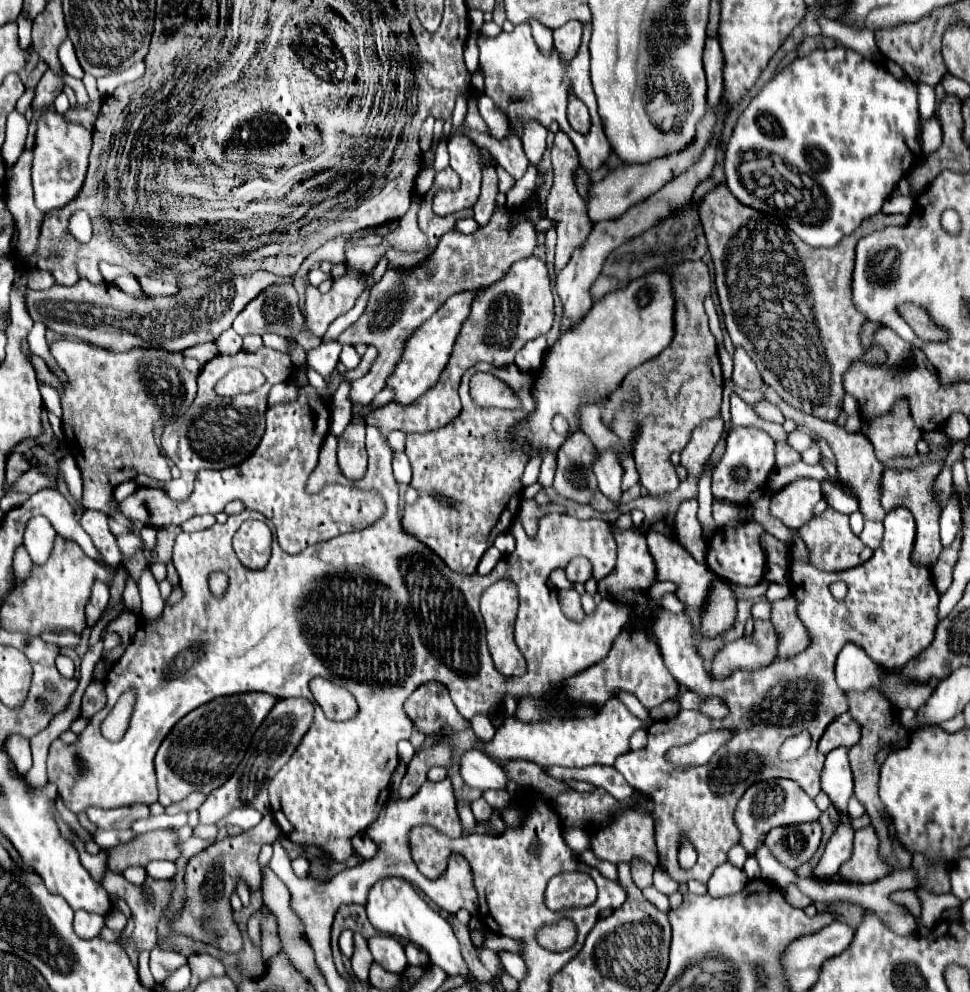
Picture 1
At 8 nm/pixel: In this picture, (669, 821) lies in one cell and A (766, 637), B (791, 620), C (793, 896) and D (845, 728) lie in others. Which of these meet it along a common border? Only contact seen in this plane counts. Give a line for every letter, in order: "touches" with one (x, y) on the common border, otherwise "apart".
A: touches (740, 668)
B: touches (802, 624)
C: apart
D: touches (824, 731)

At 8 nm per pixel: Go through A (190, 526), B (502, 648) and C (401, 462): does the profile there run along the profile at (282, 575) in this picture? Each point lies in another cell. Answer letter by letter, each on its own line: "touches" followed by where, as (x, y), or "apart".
A: touches (199, 530)
B: touches (514, 630)
C: touches (392, 469)

